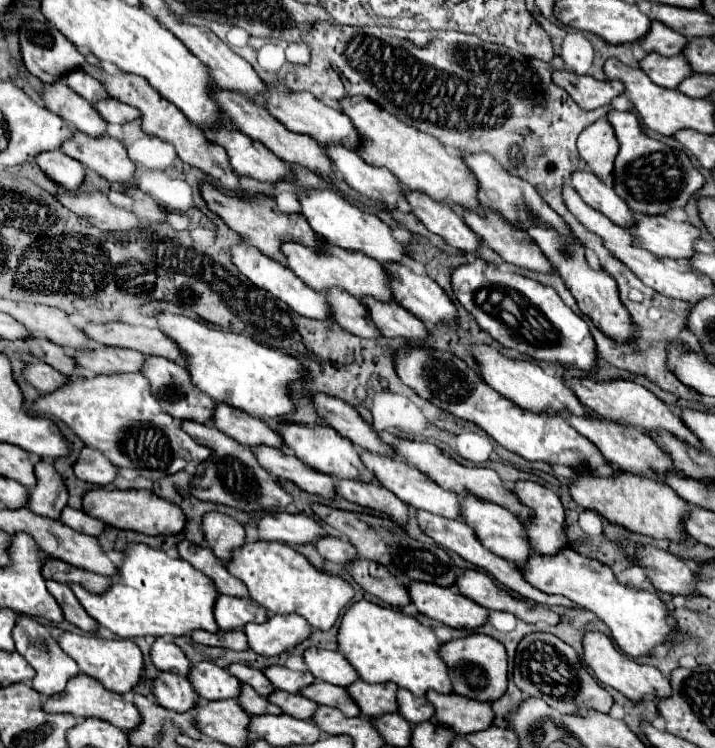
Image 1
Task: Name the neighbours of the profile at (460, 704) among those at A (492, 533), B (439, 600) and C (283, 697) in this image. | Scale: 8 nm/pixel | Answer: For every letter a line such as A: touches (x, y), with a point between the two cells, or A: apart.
A: apart
B: apart
C: apart

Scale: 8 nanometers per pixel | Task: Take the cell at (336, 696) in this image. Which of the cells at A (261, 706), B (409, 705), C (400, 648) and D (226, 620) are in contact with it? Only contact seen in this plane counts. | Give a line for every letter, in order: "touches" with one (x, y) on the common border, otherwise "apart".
A: apart
B: apart
C: apart
D: apart

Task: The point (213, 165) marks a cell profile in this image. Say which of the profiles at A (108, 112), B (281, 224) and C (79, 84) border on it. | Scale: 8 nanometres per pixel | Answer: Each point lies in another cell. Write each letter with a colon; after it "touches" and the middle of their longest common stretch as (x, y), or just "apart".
A: touches (128, 105)
B: touches (222, 189)
C: touches (100, 81)

